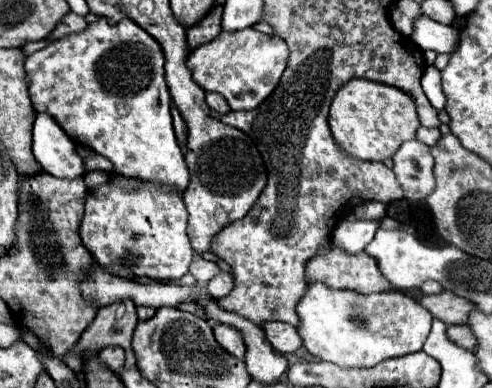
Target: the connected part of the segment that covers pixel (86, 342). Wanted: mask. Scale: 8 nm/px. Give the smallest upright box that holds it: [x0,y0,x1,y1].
[71,300,137,368]

